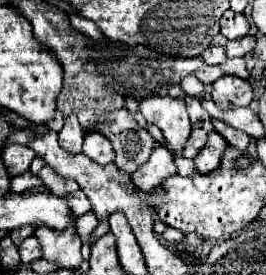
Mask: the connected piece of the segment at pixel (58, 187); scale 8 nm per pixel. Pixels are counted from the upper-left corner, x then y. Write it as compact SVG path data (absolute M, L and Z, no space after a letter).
M45 165L41 171L39 171L39 179L43 181L43 185L47 185L47 189L55 195L71 195L79 189L79 185L75 181L67 181L63 177L59 177L49 165Z

